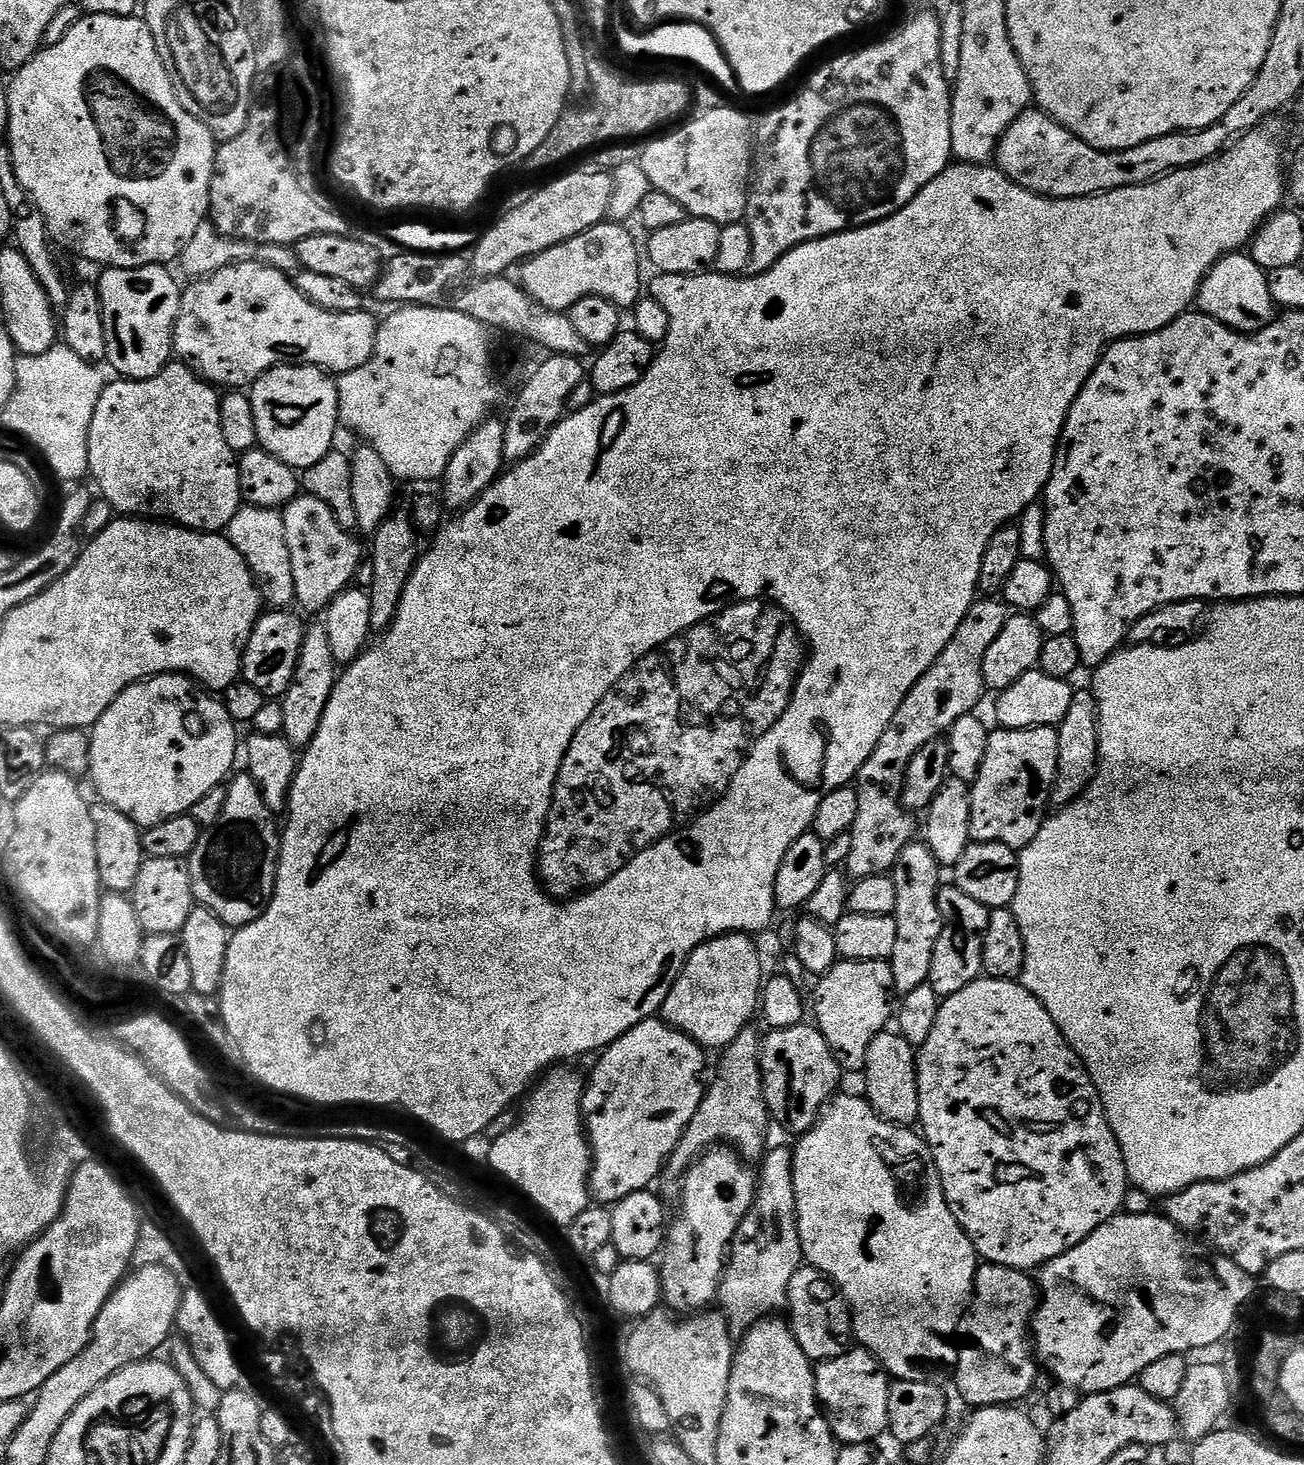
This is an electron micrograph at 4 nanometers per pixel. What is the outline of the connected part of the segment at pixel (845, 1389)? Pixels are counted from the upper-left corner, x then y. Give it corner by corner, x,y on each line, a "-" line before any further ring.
856,1346
833,1360
817,1363
816,1397
828,1418
832,1434
841,1445
870,1444
888,1432
890,1377
866,1349

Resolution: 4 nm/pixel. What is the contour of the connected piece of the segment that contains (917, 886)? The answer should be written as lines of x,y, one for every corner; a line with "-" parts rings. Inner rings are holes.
913,842
904,847
894,869
898,890
894,913
898,926
898,942
894,942
894,954
890,963
897,985
904,990
914,989
927,981
930,962
934,962
936,943
944,929
944,919
936,901
942,887
941,868
942,865
934,858
927,844

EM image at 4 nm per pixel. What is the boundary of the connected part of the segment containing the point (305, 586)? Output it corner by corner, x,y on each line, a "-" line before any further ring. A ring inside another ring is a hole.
297,496
284,507
282,515
286,526
286,546
290,546
290,566
294,566
295,603
300,603
308,612
323,613
332,599
355,581
352,579
360,568
360,544
352,537
353,533
341,526
334,514
330,514
330,506
318,502
318,498
313,496

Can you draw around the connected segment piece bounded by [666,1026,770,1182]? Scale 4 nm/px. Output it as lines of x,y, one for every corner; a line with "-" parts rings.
749,1026
738,1036
733,1044
728,1045
723,1053
724,1061
720,1064
720,1080
716,1080
707,1087
704,1100
700,1103
700,1109
694,1114
694,1118
684,1129
678,1146
673,1150
666,1165
666,1176
676,1182
683,1181
687,1171
704,1155
705,1152
715,1149
717,1146
727,1142
736,1149
745,1161
759,1161
765,1155
768,1144
768,1120
770,1124
770,1113
768,1103
764,1097
764,1083
760,1073
760,1056
762,1053
762,1036
755,1032
755,1027

